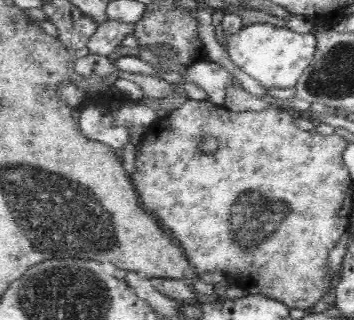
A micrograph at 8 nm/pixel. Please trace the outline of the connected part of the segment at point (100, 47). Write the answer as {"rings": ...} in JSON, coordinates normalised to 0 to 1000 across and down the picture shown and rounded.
{"rings":[[[302,63],[282,75],[268,106],[249,125],[249,163],[302,175],[325,163],[325,150],[342,141],[342,128],[373,106],[384,72],[356,72],[331,63]]]}

